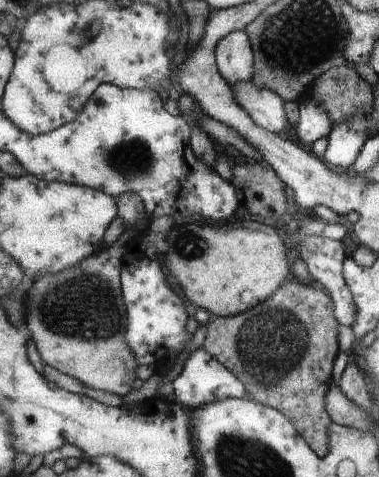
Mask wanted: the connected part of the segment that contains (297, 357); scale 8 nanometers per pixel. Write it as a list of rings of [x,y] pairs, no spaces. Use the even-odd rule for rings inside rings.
[[[297,279],[285,282],[267,301],[238,316],[217,316],[207,327],[207,339],[203,347],[235,372],[246,385],[257,403],[277,408],[283,412],[313,449],[321,456],[328,454],[329,425],[333,422],[327,412],[327,393],[331,383],[331,369],[339,345],[337,345],[337,321],[333,315],[333,300],[326,291],[315,289]]]

